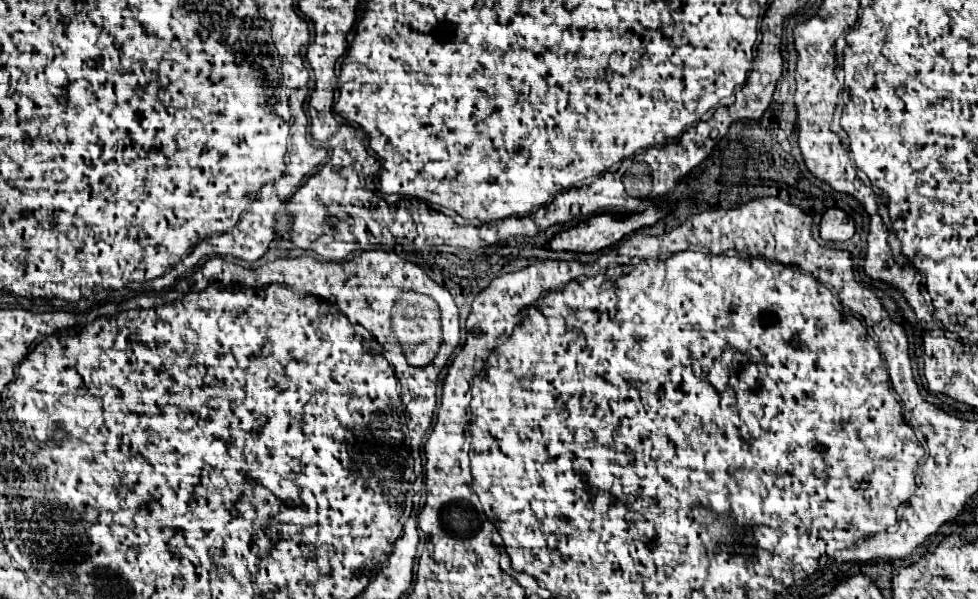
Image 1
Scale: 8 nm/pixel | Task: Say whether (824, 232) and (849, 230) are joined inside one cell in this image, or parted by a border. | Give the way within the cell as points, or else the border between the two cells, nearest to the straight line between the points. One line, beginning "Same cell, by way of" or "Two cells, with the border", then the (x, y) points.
Same cell, by way of (837, 229)

